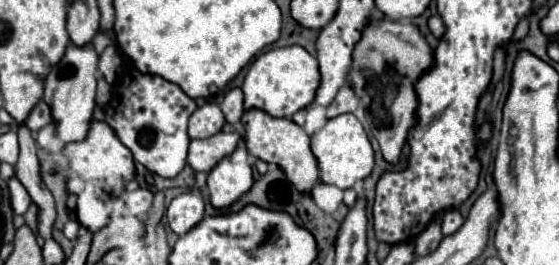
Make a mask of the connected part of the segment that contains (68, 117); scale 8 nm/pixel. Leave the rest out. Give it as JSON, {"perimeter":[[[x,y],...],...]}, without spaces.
{"perimeter":[[[73,43],[67,45],[65,57],[49,71],[45,79],[43,101],[49,103],[53,121],[57,123],[57,137],[61,143],[81,141],[85,139],[95,109],[95,87],[97,87],[97,53],[91,43],[77,47]]]}

